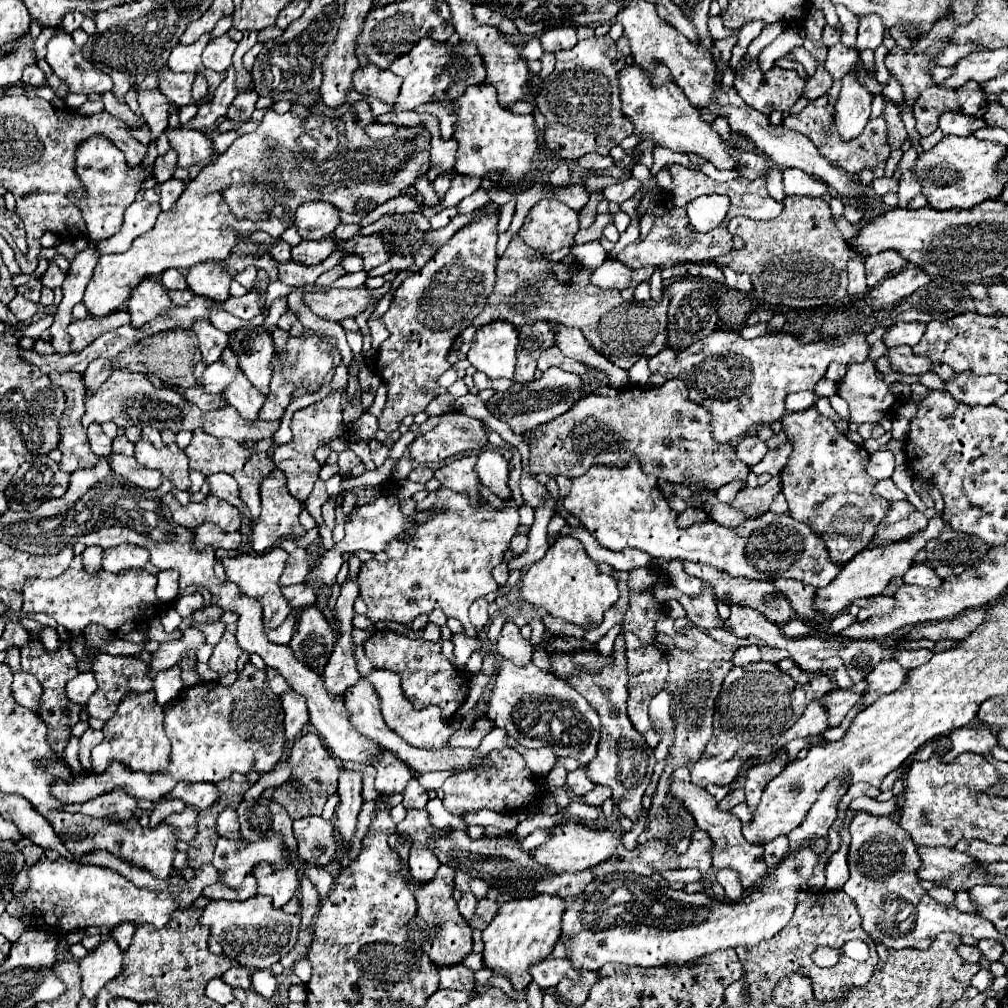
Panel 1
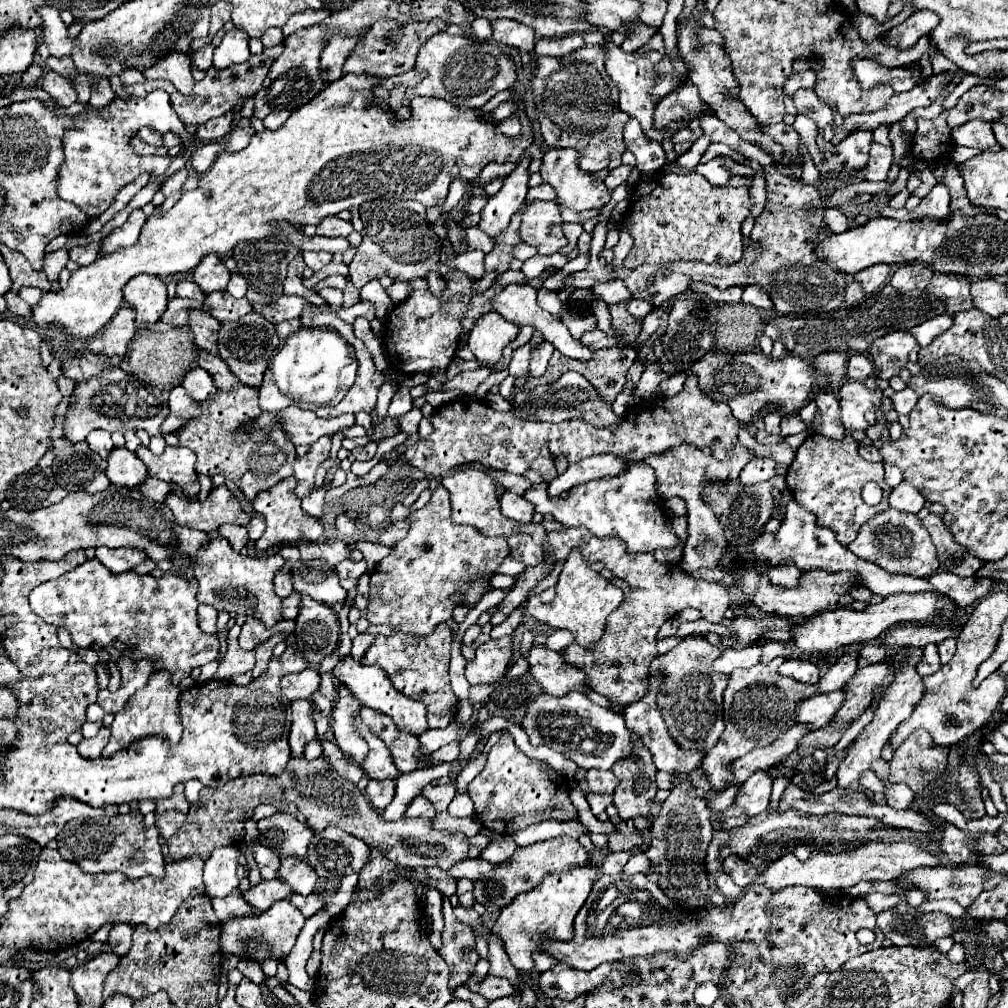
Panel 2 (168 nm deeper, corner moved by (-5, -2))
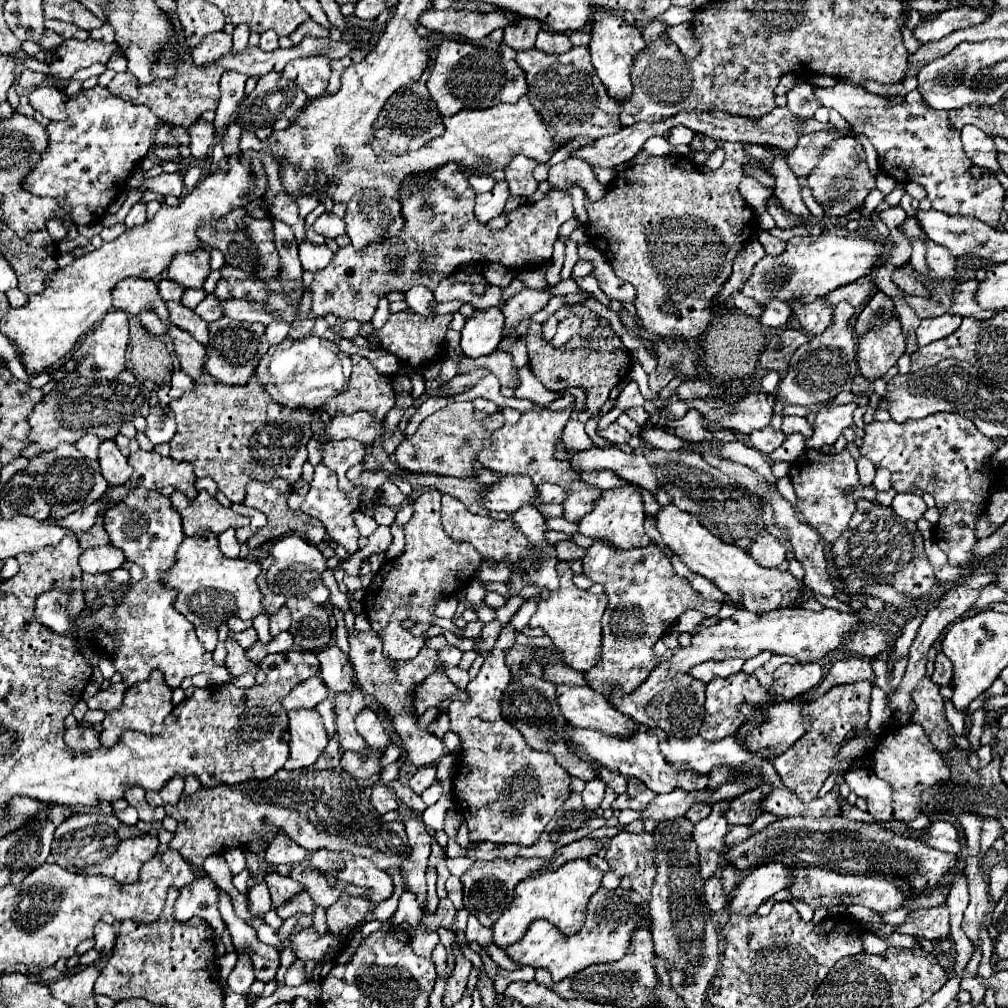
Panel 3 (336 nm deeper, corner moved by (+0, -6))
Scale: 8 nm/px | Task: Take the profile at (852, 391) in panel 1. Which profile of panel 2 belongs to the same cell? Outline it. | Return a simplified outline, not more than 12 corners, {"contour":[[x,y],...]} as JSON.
{"contour":[[876,375],[840,391],[844,429],[868,429],[866,411],[882,409]]}

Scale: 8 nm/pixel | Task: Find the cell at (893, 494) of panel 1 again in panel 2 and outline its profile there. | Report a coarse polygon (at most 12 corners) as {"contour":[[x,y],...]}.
{"contour":[[902,481],[890,493],[890,507],[918,513],[926,499]]}

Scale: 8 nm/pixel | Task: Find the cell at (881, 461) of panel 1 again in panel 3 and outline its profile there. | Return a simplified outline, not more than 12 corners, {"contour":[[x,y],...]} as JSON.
{"contour":[[877,469],[873,487],[877,491],[889,491],[889,473]]}

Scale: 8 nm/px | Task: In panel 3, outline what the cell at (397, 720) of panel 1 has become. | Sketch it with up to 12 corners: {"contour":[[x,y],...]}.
{"contour":[[339,647],[317,651],[321,677],[331,693],[351,691],[351,663]]}

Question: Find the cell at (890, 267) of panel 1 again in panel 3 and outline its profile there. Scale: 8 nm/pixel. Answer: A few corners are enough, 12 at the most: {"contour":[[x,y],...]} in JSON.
{"contour":[[871,277],[831,291],[825,299],[831,305],[849,301],[859,307],[871,295]]}

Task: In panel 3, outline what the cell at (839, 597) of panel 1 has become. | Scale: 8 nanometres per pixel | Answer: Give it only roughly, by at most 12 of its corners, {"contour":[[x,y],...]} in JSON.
{"contour":[[675,505],[661,541],[733,603],[763,613],[811,599],[791,573],[759,567]]}

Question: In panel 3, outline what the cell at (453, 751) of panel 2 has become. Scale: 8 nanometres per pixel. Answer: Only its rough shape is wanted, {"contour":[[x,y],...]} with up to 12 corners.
{"contour":[[419,767],[409,779],[413,793],[421,795],[435,783],[435,767]]}

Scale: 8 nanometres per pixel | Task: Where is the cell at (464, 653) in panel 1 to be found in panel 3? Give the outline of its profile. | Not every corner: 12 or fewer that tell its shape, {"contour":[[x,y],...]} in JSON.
{"contour":[[505,625],[469,701],[453,801],[469,841],[533,845],[569,773],[503,719]]}

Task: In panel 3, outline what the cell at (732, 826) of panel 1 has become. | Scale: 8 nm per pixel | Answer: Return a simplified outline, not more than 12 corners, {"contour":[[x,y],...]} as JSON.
{"contour":[[731,865],[723,867],[723,893],[731,895],[737,887],[737,875]]}

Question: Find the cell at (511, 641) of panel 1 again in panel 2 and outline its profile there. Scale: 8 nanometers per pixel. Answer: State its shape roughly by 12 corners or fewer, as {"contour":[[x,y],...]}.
{"contour":[[532,645],[528,673],[548,693],[586,691],[584,673]]}

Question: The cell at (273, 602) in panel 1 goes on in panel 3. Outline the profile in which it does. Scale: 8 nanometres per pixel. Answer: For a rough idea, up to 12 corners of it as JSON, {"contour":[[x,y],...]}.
{"contour":[[211,531],[183,539],[161,583],[195,627],[263,613],[257,563]]}

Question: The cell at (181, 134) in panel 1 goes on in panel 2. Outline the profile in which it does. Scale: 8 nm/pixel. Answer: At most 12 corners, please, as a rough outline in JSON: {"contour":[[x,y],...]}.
{"contour":[[162,89],[116,99],[64,135],[58,195],[90,219],[168,156],[139,156],[140,127],[194,135]]}

